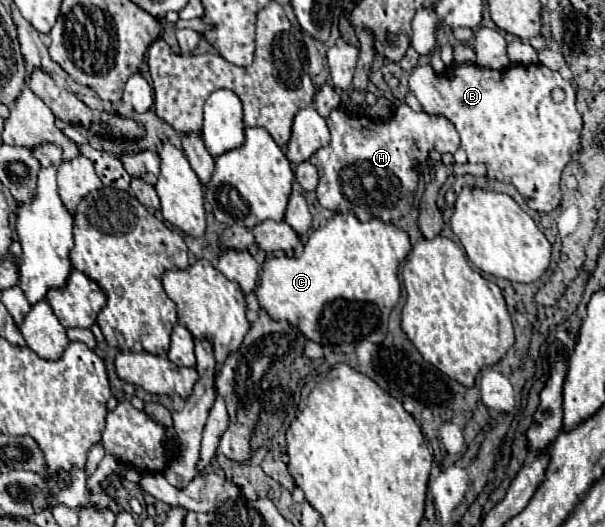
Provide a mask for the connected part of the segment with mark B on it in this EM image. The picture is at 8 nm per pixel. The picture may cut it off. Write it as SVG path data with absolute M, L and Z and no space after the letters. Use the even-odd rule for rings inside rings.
M419 64L409 76L409 90L419 100L427 114L443 114L449 118L461 134L461 148L471 164L485 164L487 178L513 184L525 198L527 206L537 212L551 212L561 202L561 172L569 164L575 152L581 150L583 118L575 108L575 90L561 78L559 72L549 70L543 64L513 64L501 70L483 68L477 64L451 64L449 74L437 74L431 64ZM561 88L565 92L563 102L555 102L551 92Z

